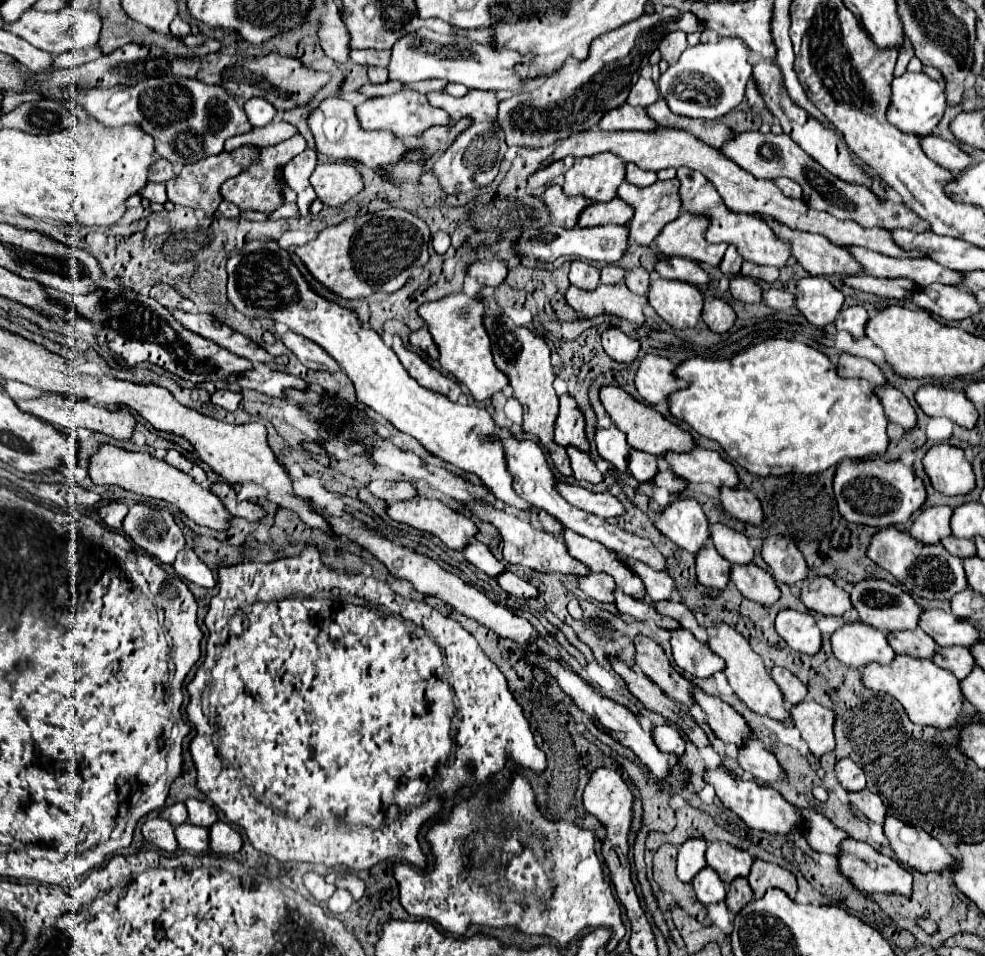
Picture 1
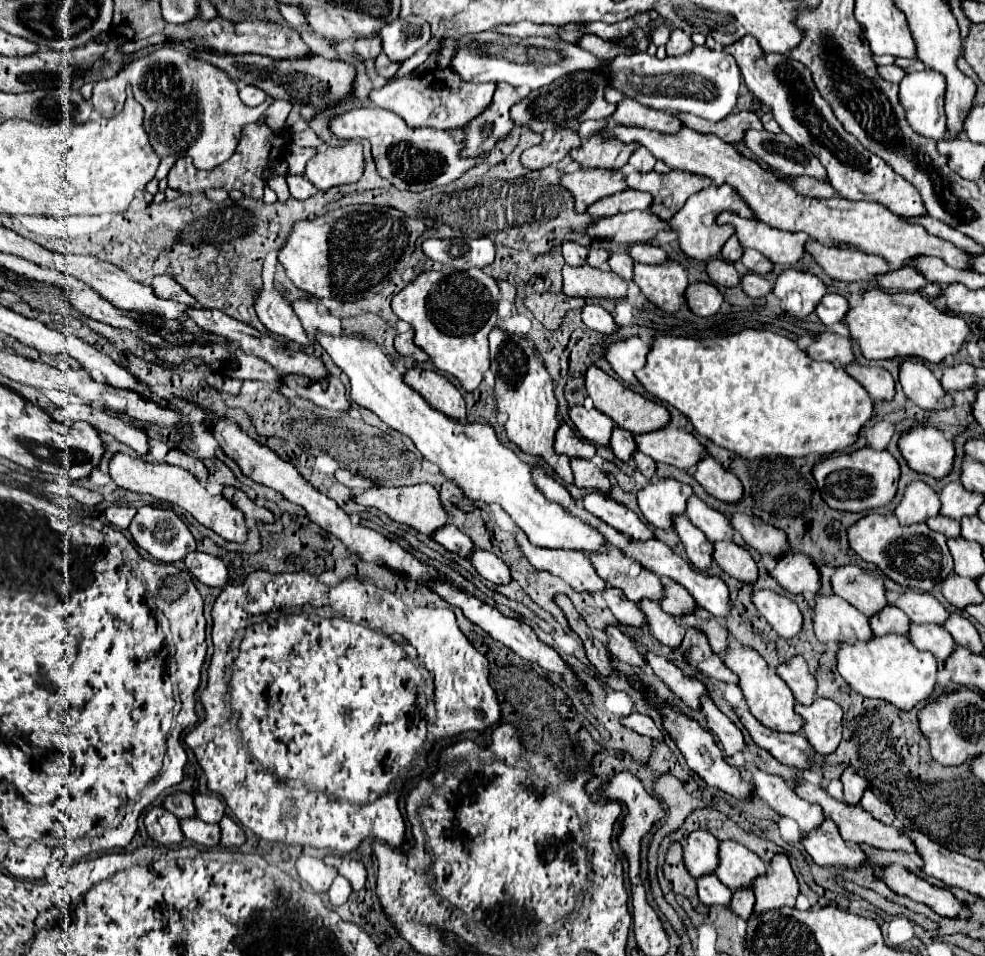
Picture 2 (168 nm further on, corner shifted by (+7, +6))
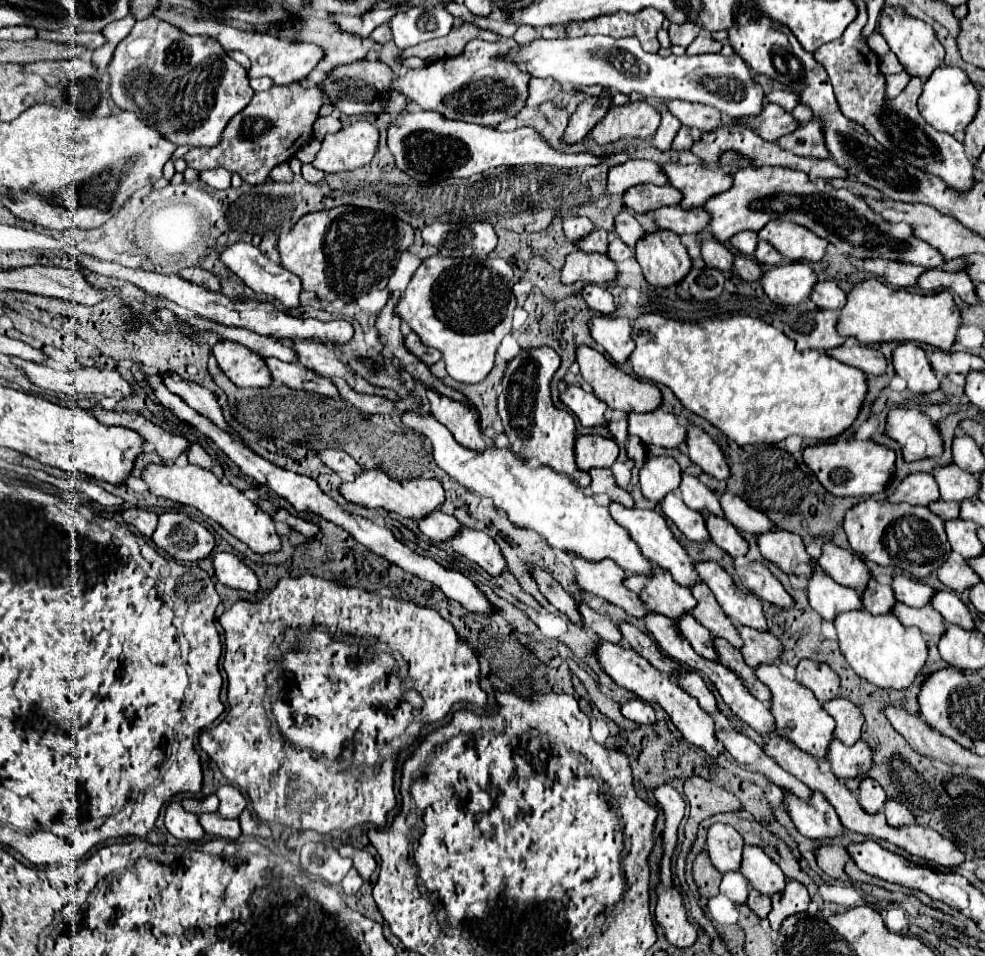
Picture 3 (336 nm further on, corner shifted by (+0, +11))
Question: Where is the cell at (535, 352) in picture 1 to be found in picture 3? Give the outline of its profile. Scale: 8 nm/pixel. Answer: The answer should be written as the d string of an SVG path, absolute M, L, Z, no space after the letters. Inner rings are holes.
M551 348L523 350L523 360L513 360L507 364L503 374L503 392L497 398L499 416L509 436L511 450L523 458L537 458L539 464L551 466L555 472L563 472L579 482L579 486L589 486L591 478L573 464L573 440L575 422L569 412L557 408L551 400L551 380L559 368L559 356Z

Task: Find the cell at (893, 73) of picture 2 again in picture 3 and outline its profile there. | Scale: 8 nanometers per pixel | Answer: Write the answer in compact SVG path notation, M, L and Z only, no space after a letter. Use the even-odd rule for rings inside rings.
M903 70L903 72L899 72L899 74L889 74L885 80L887 80L887 96L889 98L893 98L893 96L897 96L905 86L907 86L907 82L909 82L909 74Z

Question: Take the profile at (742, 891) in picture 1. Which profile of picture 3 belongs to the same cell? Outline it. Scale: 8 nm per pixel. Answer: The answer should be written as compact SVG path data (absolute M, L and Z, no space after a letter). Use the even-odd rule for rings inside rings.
M751 890L745 904L747 904L759 918L767 918L769 908L771 908L771 898L765 896L765 894L761 894L761 892L757 892L757 890Z

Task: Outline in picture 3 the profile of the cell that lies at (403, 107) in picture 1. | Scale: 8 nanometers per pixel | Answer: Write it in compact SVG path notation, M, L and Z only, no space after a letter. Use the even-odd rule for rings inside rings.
M513 38L503 42L471 40L465 52L455 58L443 58L429 66L409 70L407 74L393 80L393 90L401 92L409 100L417 102L423 110L441 112L455 120L465 120L481 126L495 126L501 120L515 116L525 104L525 92L529 76L517 72L513 60L495 60L497 52L513 50L517 44Z

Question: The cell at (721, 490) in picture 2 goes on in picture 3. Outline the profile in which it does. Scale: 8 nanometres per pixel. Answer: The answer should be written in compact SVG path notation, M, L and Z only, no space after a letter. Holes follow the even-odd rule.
M691 426L687 432L687 448L689 448L689 458L695 462L703 472L717 480L727 480L729 478L729 466L725 460L725 454L721 448L713 442L709 434L705 434L701 428Z

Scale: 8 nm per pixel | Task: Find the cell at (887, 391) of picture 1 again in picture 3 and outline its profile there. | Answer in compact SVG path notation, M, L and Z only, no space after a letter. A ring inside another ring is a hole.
M843 346L843 348L833 348L827 352L829 356L837 358L839 362L847 364L847 366L855 366L859 370L863 370L867 376L883 376L887 370L887 360L885 356L875 348L875 346Z

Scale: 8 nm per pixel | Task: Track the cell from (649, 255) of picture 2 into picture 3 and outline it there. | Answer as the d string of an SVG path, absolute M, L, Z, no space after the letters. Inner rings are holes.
M621 212L617 218L615 218L615 232L617 236L633 250L635 244L639 240L643 240L645 236L645 230L639 226L639 222L629 214L629 212Z

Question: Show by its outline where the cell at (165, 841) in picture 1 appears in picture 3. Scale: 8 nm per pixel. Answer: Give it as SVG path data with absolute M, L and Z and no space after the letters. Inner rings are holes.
M171 802L165 810L165 826L177 840L199 840L205 836L195 814L185 812L179 802Z

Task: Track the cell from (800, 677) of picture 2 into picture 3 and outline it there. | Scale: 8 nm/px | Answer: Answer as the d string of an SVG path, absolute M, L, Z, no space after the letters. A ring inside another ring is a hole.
M799 660L795 672L797 672L795 680L805 688L809 688L819 702L827 702L837 696L837 690L839 690L837 674L823 662Z

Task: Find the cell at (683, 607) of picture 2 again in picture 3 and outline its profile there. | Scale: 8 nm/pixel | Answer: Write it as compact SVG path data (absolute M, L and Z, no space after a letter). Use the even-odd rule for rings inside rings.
M699 582L689 586L693 598L697 600L697 606L691 610L693 618L703 624L713 636L725 638L735 648L741 648L741 638L737 638L737 628L731 624L731 620L721 612L721 606L717 604L713 592L709 592L707 584Z

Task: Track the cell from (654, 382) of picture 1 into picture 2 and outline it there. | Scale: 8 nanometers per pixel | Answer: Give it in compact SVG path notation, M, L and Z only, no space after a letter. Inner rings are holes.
M626 337L620 341L608 343L604 347L604 357L608 359L614 373L626 385L634 385L636 383L634 373L644 367L648 351L650 351L650 347L646 343L642 343L640 337Z

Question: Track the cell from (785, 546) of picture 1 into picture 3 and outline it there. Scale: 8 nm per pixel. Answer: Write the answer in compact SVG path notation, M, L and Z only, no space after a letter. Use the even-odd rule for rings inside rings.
M723 494L721 496L721 508L725 512L725 518L737 530L743 530L743 532L751 532L755 536L761 536L761 534L771 532L771 528L775 528L775 524L763 512L757 512L755 508L747 506L739 496Z

